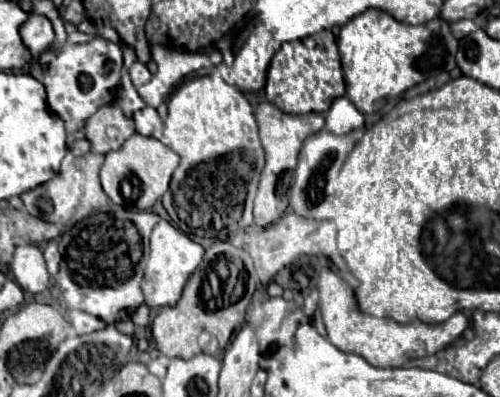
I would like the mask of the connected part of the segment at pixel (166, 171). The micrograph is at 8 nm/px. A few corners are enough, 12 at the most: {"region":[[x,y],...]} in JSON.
{"region":[[134,134],[106,154],[100,182],[124,204],[128,180],[144,210],[170,188],[180,156]]}

